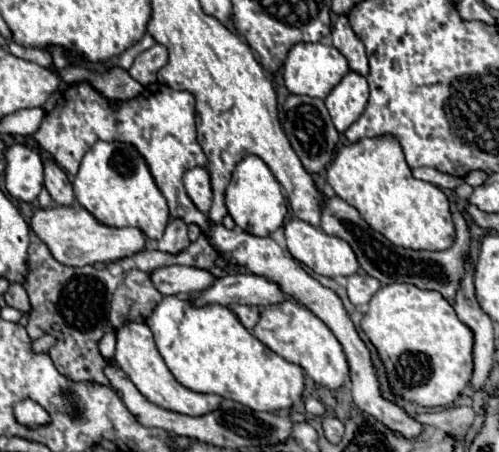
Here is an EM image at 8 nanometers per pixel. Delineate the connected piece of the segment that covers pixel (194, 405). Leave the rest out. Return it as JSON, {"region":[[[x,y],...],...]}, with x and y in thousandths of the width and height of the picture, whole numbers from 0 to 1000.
{"region":[[[253,712],[244,726],[232,730],[232,779],[228,779],[232,801],[240,805],[240,814],[261,832],[261,841],[269,845],[269,854],[309,894],[345,907],[345,912],[361,912],[361,916],[377,916],[377,920],[405,920],[413,912],[425,912],[441,898],[441,876],[437,872],[401,872],[389,867],[373,854],[365,854],[345,823],[337,819],[337,810],[329,805],[321,779],[313,774],[305,735],[297,726],[297,717],[289,712]]]}

